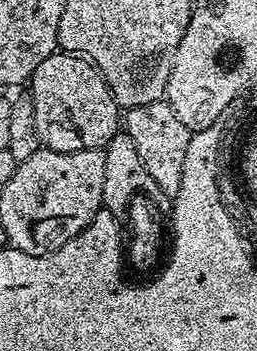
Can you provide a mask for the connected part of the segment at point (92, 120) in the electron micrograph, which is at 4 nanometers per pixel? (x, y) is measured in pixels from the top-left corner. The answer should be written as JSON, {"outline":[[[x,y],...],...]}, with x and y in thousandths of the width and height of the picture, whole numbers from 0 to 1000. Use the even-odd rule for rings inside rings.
{"outline":[[[218,151],[175,162],[175,174],[160,174],[160,185],[144,185],[144,197],[121,211],[113,228],[113,279],[128,299],[128,345],[144,345],[144,390],[156,410],[191,430],[311,430],[315,425],[389,425],[416,416],[416,407],[467,370],[471,362],[471,311],[447,296],[440,265],[424,254],[424,242],[401,225],[401,211],[358,185],[346,168],[327,168],[315,157],[280,157],[272,151]]]}

